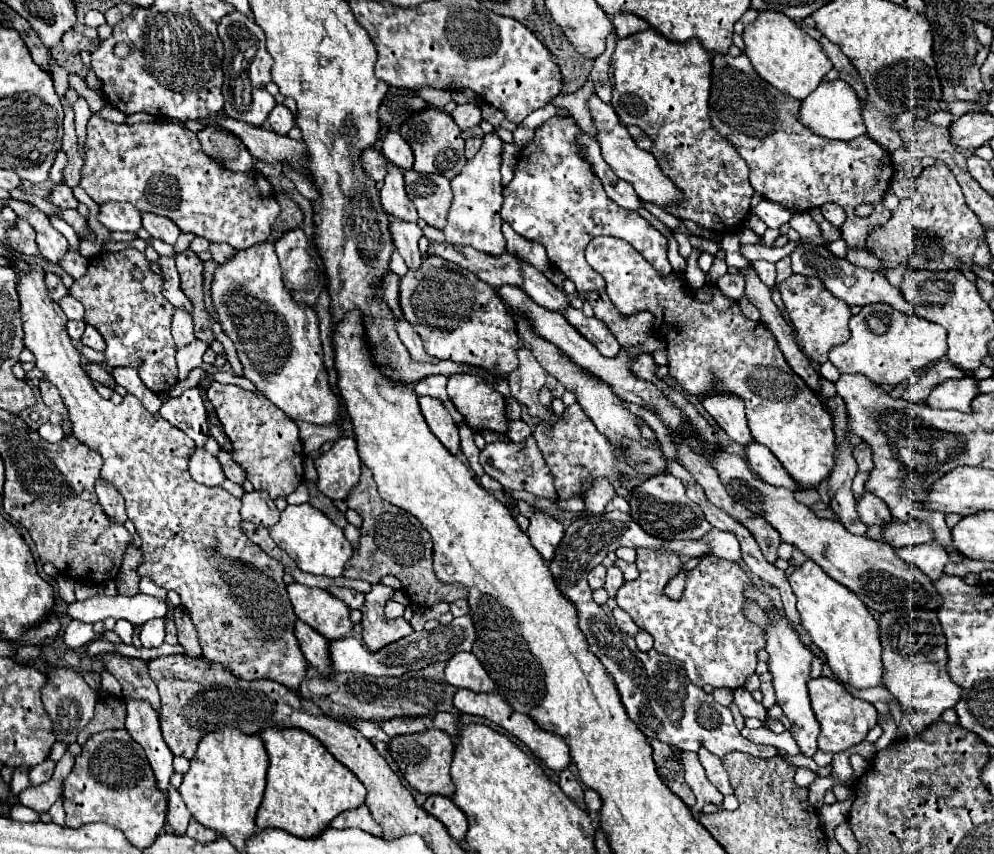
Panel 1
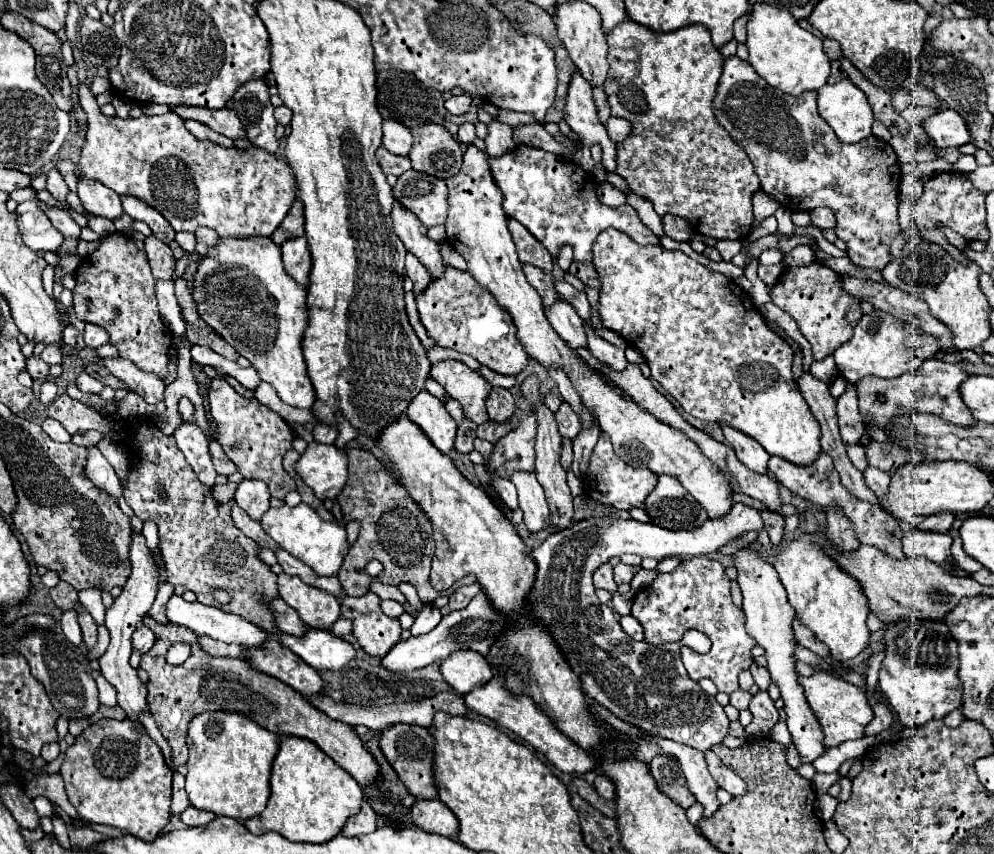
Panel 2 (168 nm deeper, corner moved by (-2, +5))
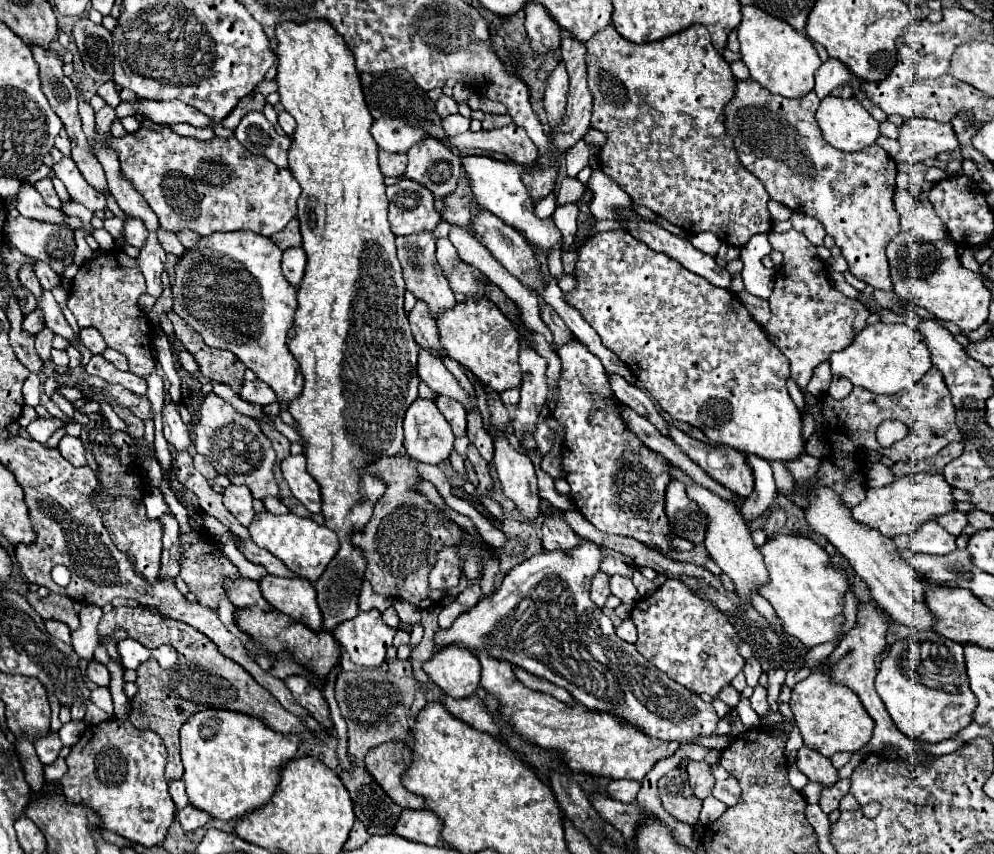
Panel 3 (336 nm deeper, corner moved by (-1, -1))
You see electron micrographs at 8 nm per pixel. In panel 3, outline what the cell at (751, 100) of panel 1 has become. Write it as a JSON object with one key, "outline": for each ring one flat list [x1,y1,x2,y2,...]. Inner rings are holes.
{"outline":[[753,80,737,82,735,98,725,108,727,130,735,140,735,150,739,154,741,164,745,164,765,186,771,200,785,204,793,212,807,214,817,218,829,236,833,236,835,244,841,248,849,270,855,278,863,280,871,288,879,288,885,292,893,290,893,282,889,278,889,264,885,256,885,246,893,236,899,234,899,212,893,206,895,192,895,162,887,156,887,152,873,144,865,150,857,152,841,152,829,146,817,126,815,112,819,106,819,98,815,92,799,100,787,100,781,96,769,94]]}

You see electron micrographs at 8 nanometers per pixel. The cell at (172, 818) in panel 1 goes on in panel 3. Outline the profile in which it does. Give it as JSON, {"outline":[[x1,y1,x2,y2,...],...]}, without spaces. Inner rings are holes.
{"outline":[[173,780,173,782,169,782,169,794,171,794,177,810,181,810,181,808,185,808,185,806,189,804,187,794,185,794,185,782,183,782,183,780]]}

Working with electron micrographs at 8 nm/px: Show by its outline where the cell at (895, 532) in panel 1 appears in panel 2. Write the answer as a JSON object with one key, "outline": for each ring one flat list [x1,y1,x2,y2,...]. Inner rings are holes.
{"outline":[[938,512,938,514,926,516,924,522,918,524,918,530,924,530,924,532,948,532,952,522,954,522,954,514]]}

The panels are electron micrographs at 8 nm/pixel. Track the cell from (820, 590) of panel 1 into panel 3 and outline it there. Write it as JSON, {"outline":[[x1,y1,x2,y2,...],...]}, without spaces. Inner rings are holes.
{"outline":[[779,534,759,546,759,552,763,554,765,568,769,570,769,582,759,588,759,594,775,608,783,628,805,646,835,640,845,622,843,596,847,592,847,576,841,568,831,564,825,548,811,538]]}

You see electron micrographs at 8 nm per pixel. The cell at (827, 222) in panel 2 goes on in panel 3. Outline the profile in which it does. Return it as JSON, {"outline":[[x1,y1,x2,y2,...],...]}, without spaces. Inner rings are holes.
{"outline":[[795,212,791,216,791,222,793,222,793,228,797,228,797,232,805,234,805,238,809,242,813,242,815,246,821,246,823,244,823,238,825,238,825,228,819,224,819,220,807,216,807,214,799,214]]}

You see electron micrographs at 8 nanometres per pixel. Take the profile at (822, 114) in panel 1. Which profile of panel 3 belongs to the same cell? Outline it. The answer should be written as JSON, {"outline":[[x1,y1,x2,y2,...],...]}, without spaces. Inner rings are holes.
{"outline":[[825,96,817,110,823,138,837,150,863,150,879,138,879,122,855,98]]}

